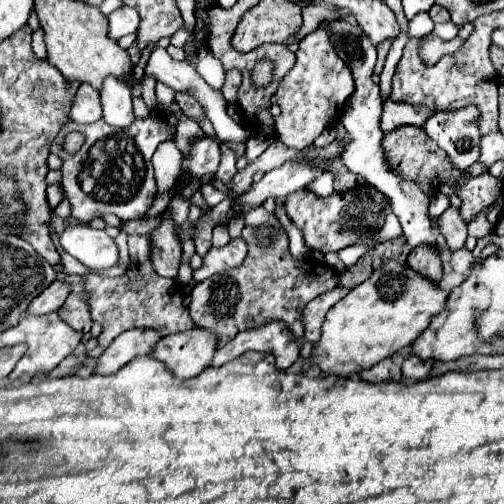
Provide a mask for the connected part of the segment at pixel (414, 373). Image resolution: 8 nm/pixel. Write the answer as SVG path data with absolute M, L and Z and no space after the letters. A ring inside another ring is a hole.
M407 356L405 362L403 362L403 376L405 378L415 378L415 380L423 380L433 368L433 360L427 362L427 360L419 360L417 356Z

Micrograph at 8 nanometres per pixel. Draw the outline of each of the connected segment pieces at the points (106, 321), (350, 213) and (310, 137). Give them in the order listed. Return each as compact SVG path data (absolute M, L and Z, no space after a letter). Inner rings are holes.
M129 236L129 248L131 248L131 266L123 276L119 276L119 278L103 278L99 274L83 276L85 298L87 298L87 304L89 304L91 318L103 326L103 332L97 338L101 348L107 348L121 332L125 332L129 328L153 328L153 330L161 332L161 336L167 336L167 334L173 334L173 332L189 330L193 326L193 322L189 320L189 310L183 306L183 292L179 290L179 286L173 284L171 280L165 282L165 278L159 278L153 270L153 264L151 264L151 236Z
M365 184L361 188L355 188L353 192L331 194L327 198L317 198L313 196L313 192L305 192L305 190L293 192L285 200L285 212L289 220L301 230L305 246L327 254L359 242L361 236L365 236L371 226L379 224L385 218L387 204L389 200L381 196L381 192Z
M321 24L315 32L311 32L307 38L299 42L297 62L281 80L277 88L279 94L275 92L277 104L281 108L281 116L275 118L277 140L299 151L313 144L325 128L339 120L339 114L353 90L353 76L345 62L333 52L333 46L329 44L329 32Z

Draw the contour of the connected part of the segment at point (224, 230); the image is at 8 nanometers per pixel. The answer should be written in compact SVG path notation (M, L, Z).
M215 226L212 232L212 246L222 247L228 244L230 241L230 236L228 233L228 228L224 226Z

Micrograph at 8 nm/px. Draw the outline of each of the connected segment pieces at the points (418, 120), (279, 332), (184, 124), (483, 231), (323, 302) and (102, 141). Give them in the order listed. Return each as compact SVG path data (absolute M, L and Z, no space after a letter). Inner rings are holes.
M387 98L383 104L383 114L381 114L381 130L387 134L387 132L401 128L401 126L407 126L407 124L421 126L429 114L431 112L425 106L397 104L391 98Z
M281 322L265 324L261 328L239 332L231 342L219 348L211 360L211 366L223 366L225 362L255 350L255 352L269 352L275 356L277 370L287 370L299 358L299 342L293 338L289 330Z
M182 115L176 129L175 143L186 158L189 151L189 138L194 135L203 135L198 123Z
M487 208L485 212L481 212L479 216L475 216L471 222L469 222L469 236L475 236L475 238L485 238L487 234L493 234L493 226L487 222L485 214L489 212L491 208Z
M333 288L331 292L317 296L315 300L311 300L307 304L307 308L303 308L301 316L303 316L303 326L305 326L305 340L317 342L321 338L321 324L325 322L327 310L335 302L339 302L347 292L349 292L349 288Z
M165 116L135 118L129 128L115 128L105 120L97 120L93 124L63 124L49 150L51 154L57 154L61 158L61 184L71 204L71 216L83 224L95 218L97 212L115 214L123 222L143 218L157 196L157 180L153 174L151 156L161 142L173 136L173 128L169 126ZM75 130L85 134L85 144L75 154L67 154L61 150L61 144L63 138Z

